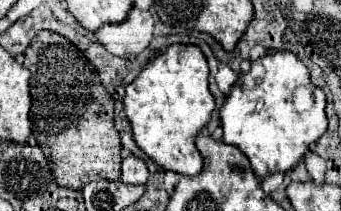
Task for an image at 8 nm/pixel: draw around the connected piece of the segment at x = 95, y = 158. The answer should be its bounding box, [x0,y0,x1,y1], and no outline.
[24,50,120,190]

